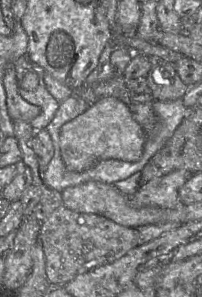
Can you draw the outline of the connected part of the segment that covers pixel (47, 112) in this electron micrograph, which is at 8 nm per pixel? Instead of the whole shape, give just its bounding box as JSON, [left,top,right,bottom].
[19,62,60,131]

